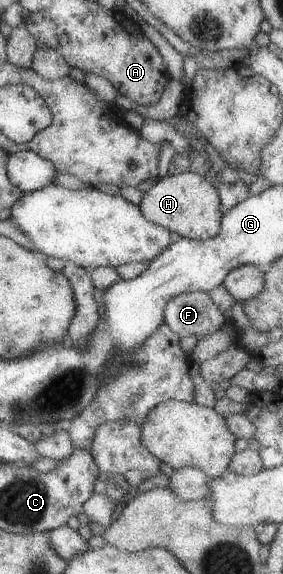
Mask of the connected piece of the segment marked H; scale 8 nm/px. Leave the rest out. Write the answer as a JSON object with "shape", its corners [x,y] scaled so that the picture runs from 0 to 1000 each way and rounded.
{"shape":[[[654,298],[569,308],[502,338],[488,361],[505,380],[534,390],[587,397],[661,418],[731,418],[774,404],[784,373],[770,341],[767,329],[728,303]]]}

